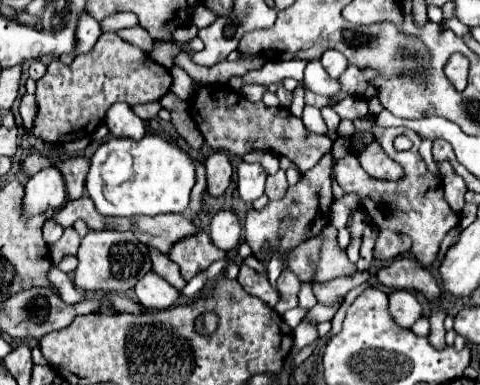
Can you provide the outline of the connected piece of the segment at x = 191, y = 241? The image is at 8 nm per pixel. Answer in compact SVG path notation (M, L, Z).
M201 230L195 236L177 242L171 248L169 258L179 264L181 276L185 280L191 280L195 274L201 272L201 268L207 268L211 262L225 258L225 252L221 252L217 246L213 246L209 234Z

